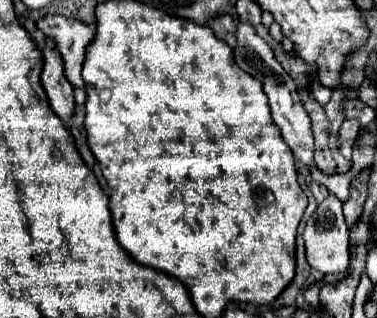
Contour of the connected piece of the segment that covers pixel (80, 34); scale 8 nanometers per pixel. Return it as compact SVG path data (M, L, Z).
M44 16L36 22L36 26L46 36L54 38L56 50L64 58L64 74L68 82L76 88L84 88L80 70L86 58L86 46L94 40L96 32L90 26L66 16Z

